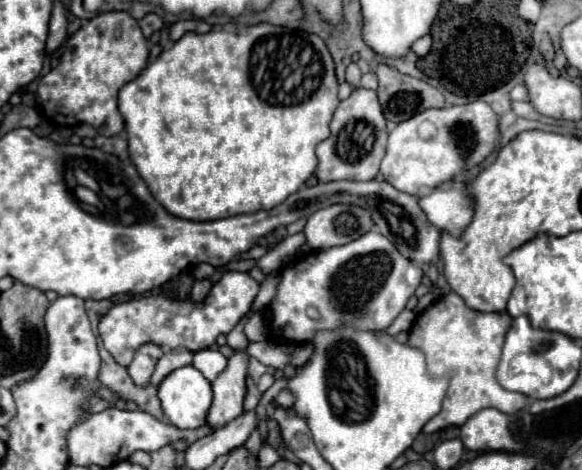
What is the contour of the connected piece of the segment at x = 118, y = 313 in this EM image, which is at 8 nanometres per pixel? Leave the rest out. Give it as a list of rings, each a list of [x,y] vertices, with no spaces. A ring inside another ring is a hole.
[[[229,271],[225,273],[209,291],[209,295],[201,303],[193,303],[193,299],[171,299],[167,295],[147,295],[147,297],[137,297],[125,303],[115,303],[99,321],[99,335],[103,339],[105,349],[113,355],[113,359],[121,367],[129,367],[133,361],[133,355],[137,347],[145,343],[157,343],[163,351],[175,351],[175,349],[189,349],[189,351],[201,351],[209,349],[215,345],[217,337],[223,333],[227,335],[229,331],[235,329],[235,325],[241,321],[241,317],[251,309],[251,303],[259,291],[259,283],[249,275],[249,273],[239,273],[239,271]]]

